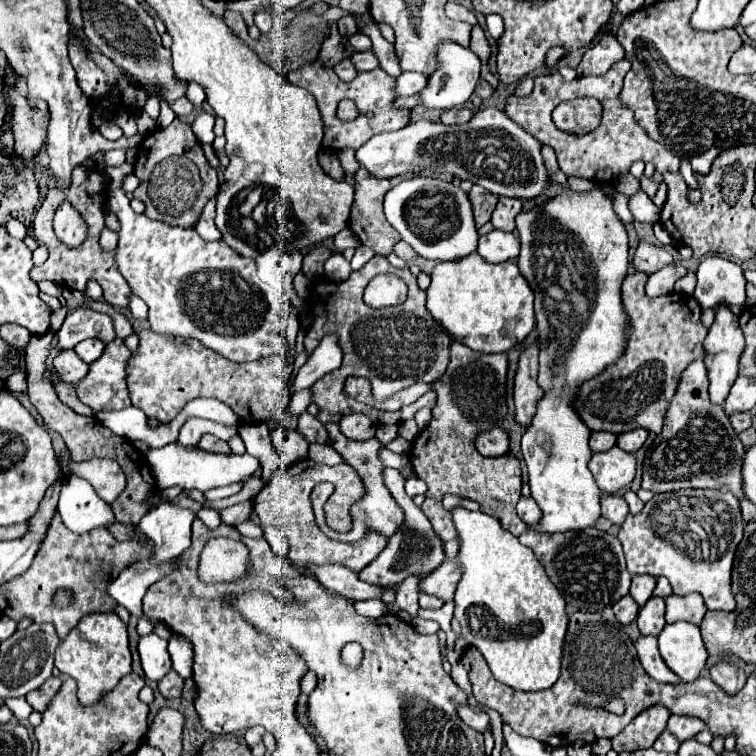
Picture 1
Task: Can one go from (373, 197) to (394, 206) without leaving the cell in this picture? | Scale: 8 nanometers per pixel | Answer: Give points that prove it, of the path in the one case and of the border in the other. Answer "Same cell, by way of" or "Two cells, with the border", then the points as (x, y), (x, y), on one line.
Two cells, with the border (402, 239), (399, 232), (385, 218), (384, 197), (393, 186), (400, 184), (403, 180)

